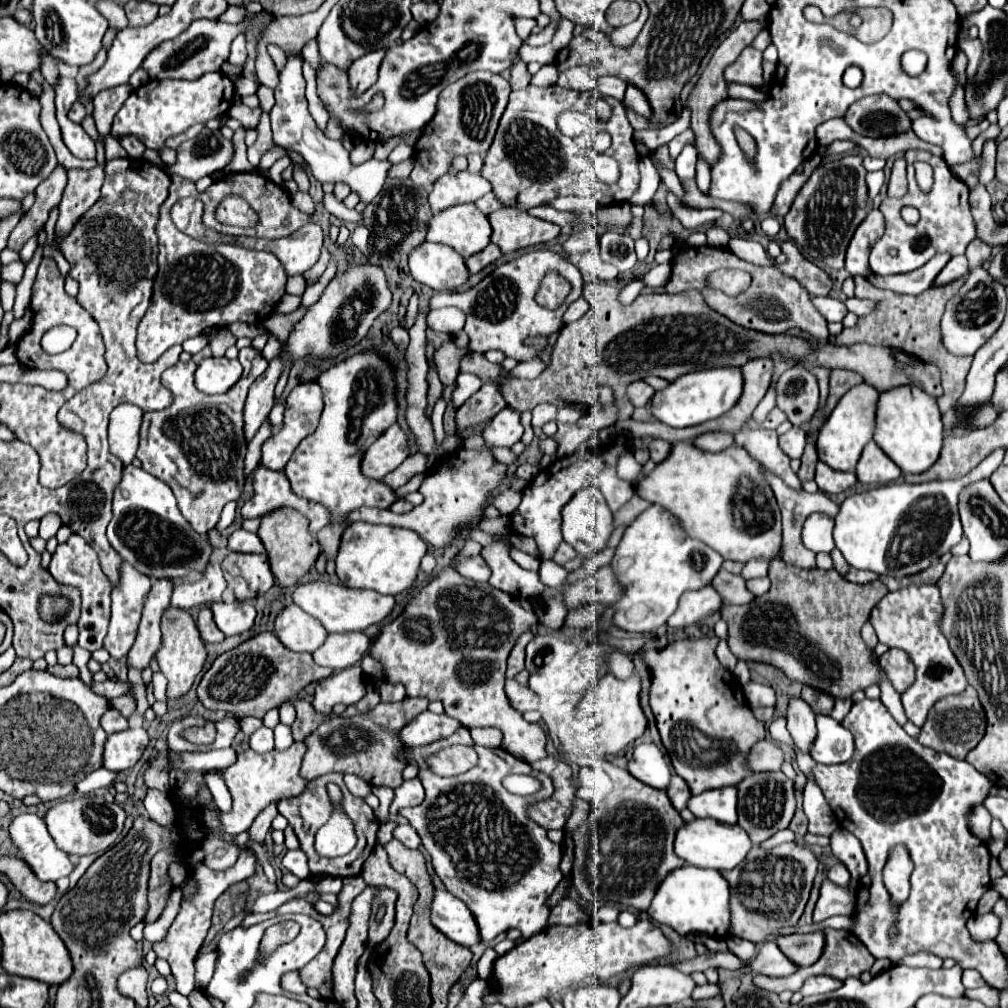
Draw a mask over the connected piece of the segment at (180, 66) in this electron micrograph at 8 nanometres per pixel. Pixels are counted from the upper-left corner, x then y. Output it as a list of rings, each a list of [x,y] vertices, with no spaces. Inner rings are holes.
[[[196,19],[190,23],[190,27],[180,33],[176,39],[160,43],[150,55],[144,59],[142,67],[148,71],[150,79],[198,79],[204,73],[220,71],[220,65],[230,55],[230,43],[240,33],[246,31],[244,23],[230,25],[222,21],[210,21],[210,19]]]

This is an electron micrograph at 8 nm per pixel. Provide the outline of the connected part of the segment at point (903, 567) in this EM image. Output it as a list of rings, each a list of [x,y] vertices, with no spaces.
[[[1006,447],[992,451],[972,473],[956,481],[930,483],[892,483],[846,497],[840,503],[834,527],[834,543],[844,559],[856,569],[868,569],[882,575],[914,575],[948,553],[962,537],[958,519],[958,493],[976,479],[986,479],[1004,461]]]

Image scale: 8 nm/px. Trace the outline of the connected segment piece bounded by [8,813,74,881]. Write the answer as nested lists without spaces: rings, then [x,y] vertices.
[[[26,813],[26,815],[18,815],[12,819],[10,823],[10,839],[12,839],[12,845],[18,849],[18,857],[30,865],[30,869],[34,871],[34,875],[40,879],[40,881],[58,881],[62,877],[68,877],[74,869],[68,853],[64,853],[62,849],[56,847],[54,839],[50,837],[50,833],[46,831],[46,823],[42,817],[38,815],[32,815],[32,813]]]

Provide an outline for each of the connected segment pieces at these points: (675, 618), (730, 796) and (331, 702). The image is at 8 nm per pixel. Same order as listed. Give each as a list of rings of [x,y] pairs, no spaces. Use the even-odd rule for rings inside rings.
[[[706,585],[698,591],[686,591],[686,595],[682,595],[678,603],[678,609],[670,615],[668,627],[682,629],[686,625],[700,623],[706,617],[714,615],[720,607],[722,607],[722,599],[712,585]]]
[[[736,787],[710,789],[700,795],[692,795],[688,809],[694,817],[712,817],[722,823],[736,823]]]
[[[352,665],[344,671],[336,671],[316,685],[312,707],[316,713],[330,715],[336,703],[354,705],[366,695],[366,677],[360,665]]]

